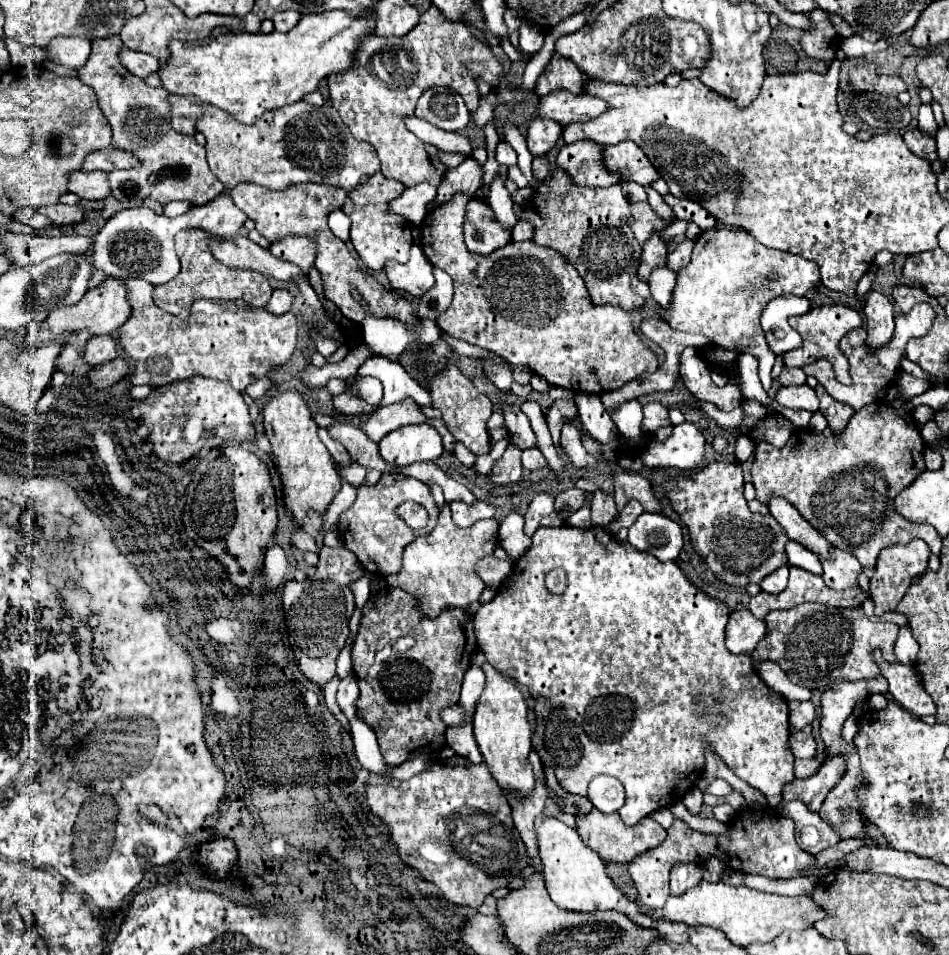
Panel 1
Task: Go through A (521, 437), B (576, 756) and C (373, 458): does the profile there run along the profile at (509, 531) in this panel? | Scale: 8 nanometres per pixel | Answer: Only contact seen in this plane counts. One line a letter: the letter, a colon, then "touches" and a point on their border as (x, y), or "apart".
A: apart
B: touches (525, 551)
C: apart

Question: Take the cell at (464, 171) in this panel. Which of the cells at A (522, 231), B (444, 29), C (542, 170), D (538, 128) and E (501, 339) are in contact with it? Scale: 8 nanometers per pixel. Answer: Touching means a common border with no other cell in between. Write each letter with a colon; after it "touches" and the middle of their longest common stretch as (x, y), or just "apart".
A: apart
B: touches (443, 177)
C: apart
D: apart
E: touches (451, 199)

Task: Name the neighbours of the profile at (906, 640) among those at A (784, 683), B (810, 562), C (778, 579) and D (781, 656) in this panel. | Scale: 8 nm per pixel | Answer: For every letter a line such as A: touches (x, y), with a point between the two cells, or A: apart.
A: apart
B: apart
C: apart
D: touches (894, 644)

